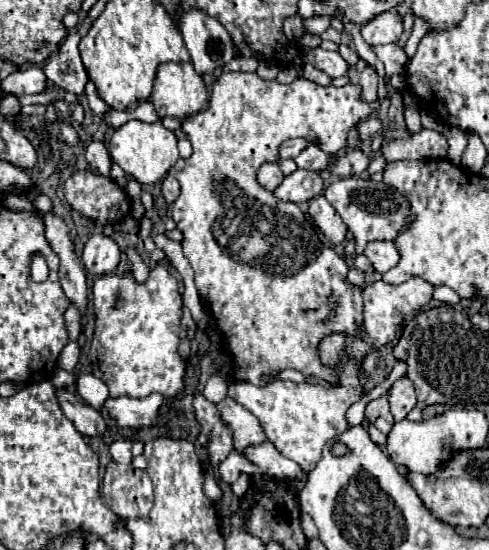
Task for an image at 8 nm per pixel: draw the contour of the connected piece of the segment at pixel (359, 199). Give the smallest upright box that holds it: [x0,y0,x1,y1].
[324,176,412,254]

